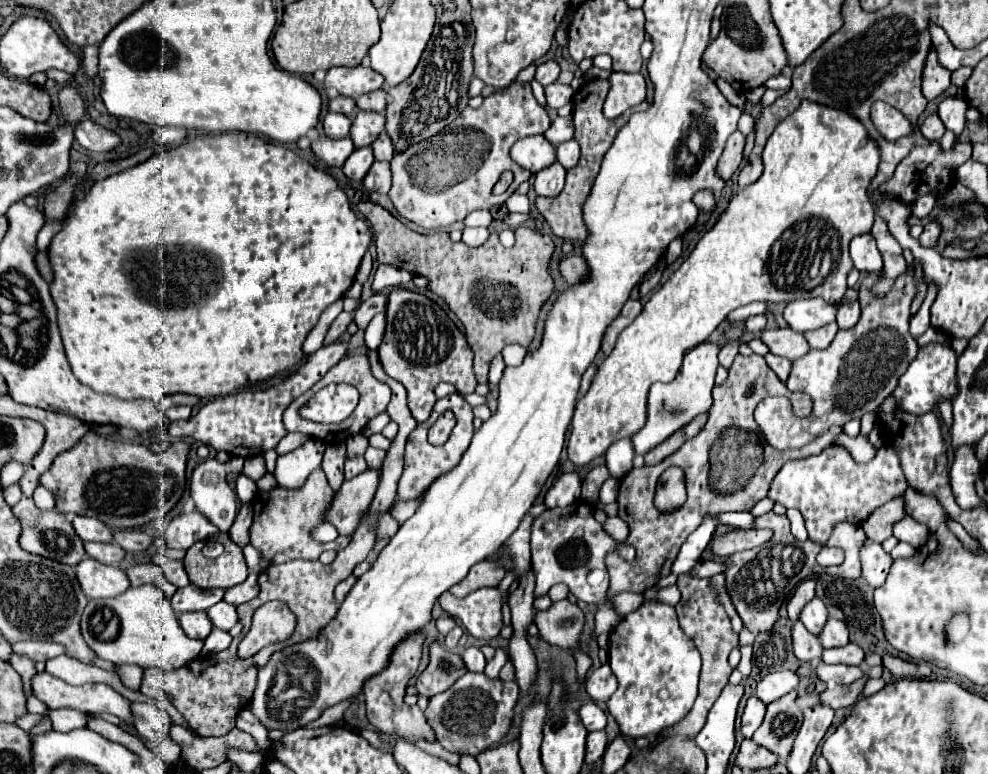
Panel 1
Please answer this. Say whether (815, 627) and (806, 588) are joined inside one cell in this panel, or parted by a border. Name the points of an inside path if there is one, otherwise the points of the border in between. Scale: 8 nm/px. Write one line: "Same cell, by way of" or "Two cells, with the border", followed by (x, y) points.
Two cells, with the border (799, 621), (800, 612), (802, 611), (802, 608), (804, 608), (804, 606), (806, 606), (806, 604), (808, 604), (810, 600), (813, 600), (816, 597)

